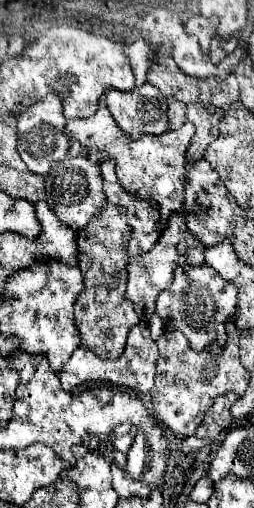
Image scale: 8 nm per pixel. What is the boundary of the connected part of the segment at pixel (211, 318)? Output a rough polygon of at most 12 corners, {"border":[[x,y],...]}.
{"border":[[178,267],[156,313],[194,351],[226,347],[236,285]]}

